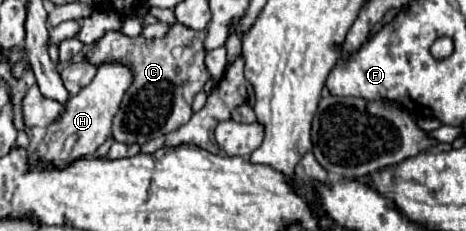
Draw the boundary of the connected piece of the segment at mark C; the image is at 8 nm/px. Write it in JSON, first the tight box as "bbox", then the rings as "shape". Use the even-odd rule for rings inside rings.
{"bbox":[85,23,209,145],"shape":[[[181,23],[169,27],[159,39],[125,37],[121,33],[105,33],[87,51],[85,61],[101,67],[105,63],[121,63],[131,69],[133,83],[123,95],[121,107],[113,119],[111,137],[119,143],[145,145],[151,139],[177,131],[191,119],[193,97],[203,89],[209,75],[203,63],[205,31],[191,31]]]}

